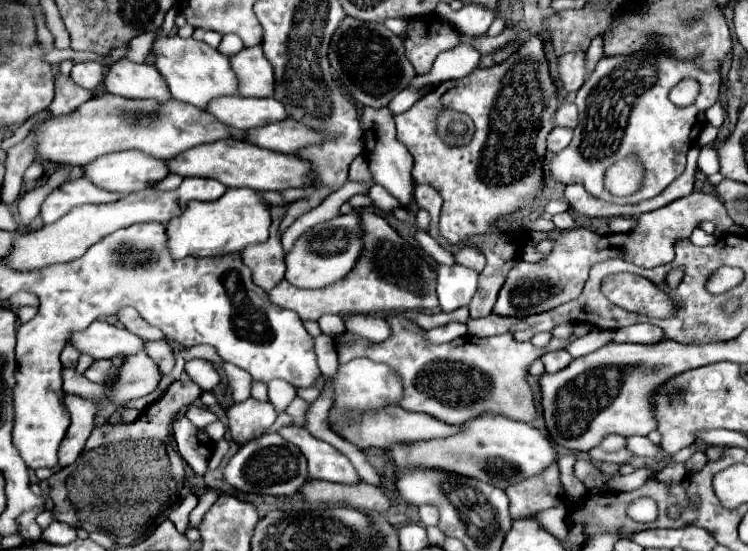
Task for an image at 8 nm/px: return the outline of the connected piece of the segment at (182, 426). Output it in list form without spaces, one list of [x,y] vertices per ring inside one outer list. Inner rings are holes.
[[[188,418],[174,422],[174,438],[182,458],[192,466],[196,474],[206,474],[208,460],[212,454],[212,440],[202,428],[196,428]]]

